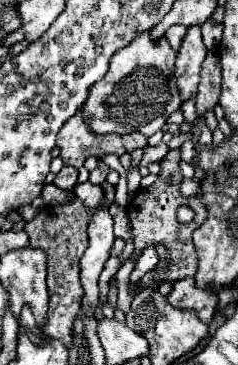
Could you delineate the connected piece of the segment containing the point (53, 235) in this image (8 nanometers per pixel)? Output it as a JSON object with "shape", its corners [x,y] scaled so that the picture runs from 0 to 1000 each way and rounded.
{"shape":[[[307,540],[290,556],[256,562],[214,562],[164,578],[130,605],[105,611],[105,633],[122,644],[130,677],[164,677],[197,693],[197,786],[206,786],[206,858],[197,858],[197,885],[189,907],[223,923],[248,929],[273,951],[298,945],[298,896],[307,896],[307,868],[324,868],[324,847],[349,814],[349,786],[332,764],[332,710],[349,704],[366,682],[366,616],[416,573],[450,573],[441,540],[433,551],[399,567],[374,573],[340,556],[340,545]]]}

